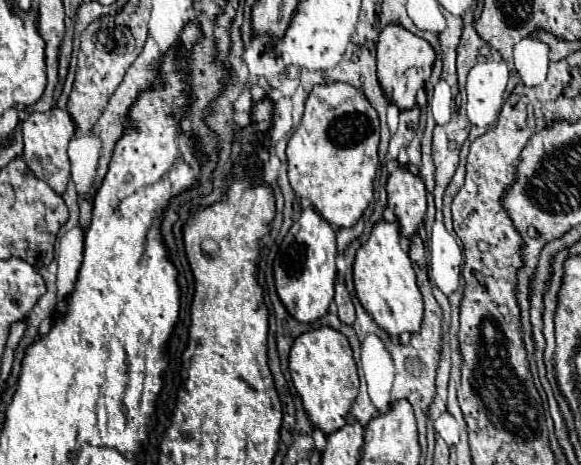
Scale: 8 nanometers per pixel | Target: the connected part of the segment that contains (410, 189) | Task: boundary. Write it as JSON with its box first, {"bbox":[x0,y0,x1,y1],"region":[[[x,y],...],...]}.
{"bbox":[387,168,425,238],"region":[[[397,168],[387,180],[387,206],[393,210],[403,238],[413,238],[425,218],[425,186],[423,180],[407,168]]]}

